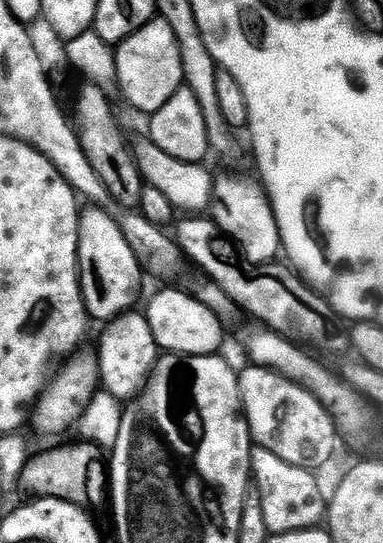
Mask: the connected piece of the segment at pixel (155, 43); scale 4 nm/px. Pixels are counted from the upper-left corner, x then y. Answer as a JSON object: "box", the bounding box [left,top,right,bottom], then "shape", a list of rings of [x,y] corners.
{"box":[115,18,184,114],"shape":[[[158,18],[150,20],[141,30],[125,38],[115,48],[117,64],[117,88],[139,112],[150,114],[161,110],[179,88],[184,87],[181,50],[177,46],[177,34],[169,27],[169,22]]]}

